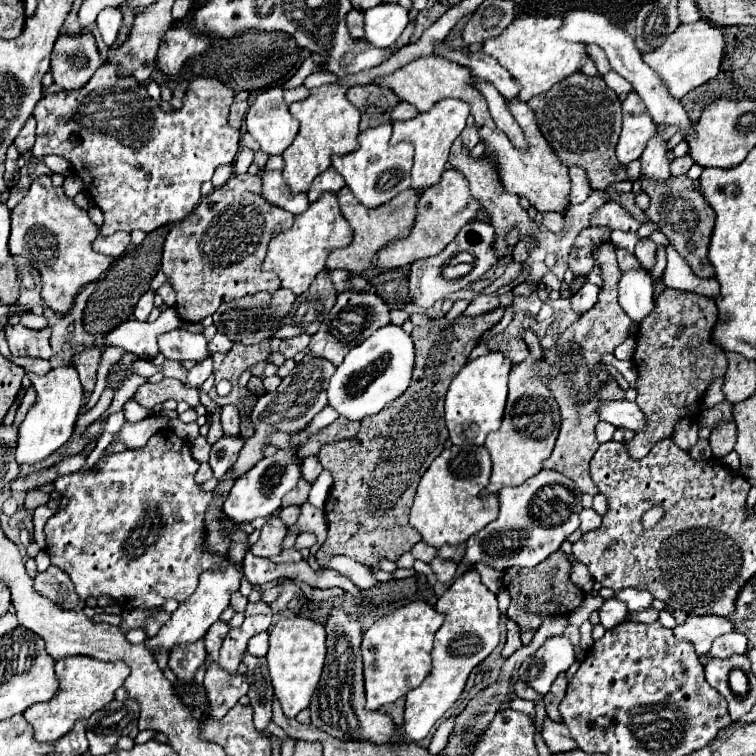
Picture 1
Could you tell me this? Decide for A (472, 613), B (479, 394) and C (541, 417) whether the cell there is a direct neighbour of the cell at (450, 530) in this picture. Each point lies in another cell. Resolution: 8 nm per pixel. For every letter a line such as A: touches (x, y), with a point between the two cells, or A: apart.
A: apart
B: touches (468, 444)
C: touches (490, 466)

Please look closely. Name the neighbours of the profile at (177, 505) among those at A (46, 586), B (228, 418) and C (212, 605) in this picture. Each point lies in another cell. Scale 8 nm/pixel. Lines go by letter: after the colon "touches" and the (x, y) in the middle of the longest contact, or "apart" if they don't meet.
A: touches (70, 580)
B: apart
C: touches (199, 576)

